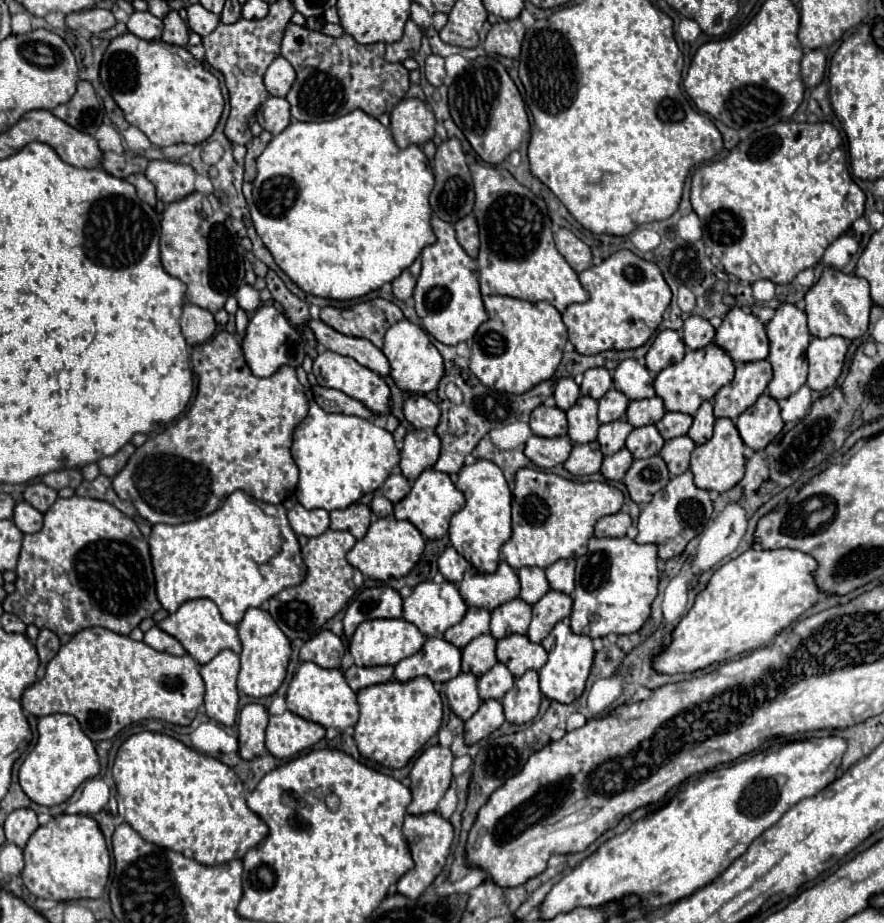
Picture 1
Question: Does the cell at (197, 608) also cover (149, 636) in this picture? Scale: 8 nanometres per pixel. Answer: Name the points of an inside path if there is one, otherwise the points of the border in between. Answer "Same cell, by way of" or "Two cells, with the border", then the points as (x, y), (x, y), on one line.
Two cells, with the border (158, 624), (160, 629), (163, 629), (168, 635), (175, 637), (182, 644), (186, 654)

